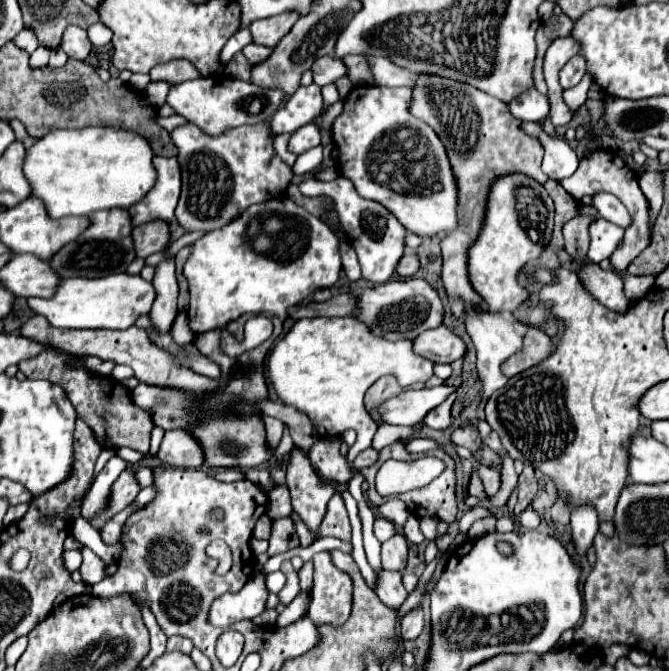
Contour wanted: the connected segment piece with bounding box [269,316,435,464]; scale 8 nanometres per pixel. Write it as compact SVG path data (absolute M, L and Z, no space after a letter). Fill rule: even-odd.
M345 316L345 318L301 318L293 324L293 328L271 350L269 378L273 382L275 392L279 394L279 398L285 404L297 408L299 412L307 414L309 420L313 420L319 436L335 438L335 436L341 436L349 428L357 432L357 442L351 446L351 450L347 454L347 460L351 464L353 458L361 450L371 446L371 440L373 440L373 434L375 434L375 422L367 418L367 410L363 406L363 396L365 396L367 388L377 378L385 376L385 374L397 376L401 388L409 388L411 384L427 382L433 376L433 366L435 364L429 358L415 354L413 340L389 342L385 338L377 338L369 328L365 328L365 324L361 324L353 316Z

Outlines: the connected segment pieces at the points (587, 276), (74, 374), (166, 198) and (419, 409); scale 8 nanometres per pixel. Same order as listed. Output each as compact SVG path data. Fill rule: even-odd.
M583 264L579 278L585 282L589 294L613 312L627 312L631 302L623 292L623 278L613 270L603 270L599 264Z
M53 350L41 352L33 360L21 362L19 370L27 378L45 378L49 382L59 384L65 390L69 402L75 406L79 418L89 424L89 428L97 436L97 442L103 448L117 450L121 446L129 446L143 454L149 452L149 438L151 438L151 430L153 430L151 412L137 408L129 398L129 390L121 388L121 384L115 382L113 378L89 374L85 370L71 370L71 368L67 368L67 356L63 352L53 352Z
M154 156L153 164L157 168L157 184L153 186L153 190L149 190L149 194L141 202L133 204L129 214L133 216L133 226L149 222L153 218L167 220L171 226L171 240L175 240L181 234L185 234L185 230L177 222L173 222L175 220L173 212L181 192L179 160L177 156L173 158Z
M449 384L421 390L403 390L399 396L383 402L379 414L387 424L417 424L429 410L437 408L453 392L457 392L457 386Z

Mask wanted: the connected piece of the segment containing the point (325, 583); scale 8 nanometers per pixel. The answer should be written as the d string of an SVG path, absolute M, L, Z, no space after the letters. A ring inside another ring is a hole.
M329 552L315 554L313 564L315 578L307 616L313 624L341 626L351 612L351 580L333 566Z

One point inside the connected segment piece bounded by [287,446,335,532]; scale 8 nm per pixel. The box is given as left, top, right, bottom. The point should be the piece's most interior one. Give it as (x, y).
(310, 493)

